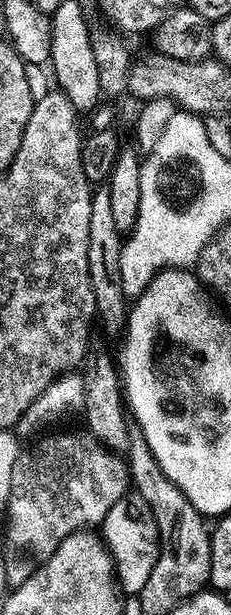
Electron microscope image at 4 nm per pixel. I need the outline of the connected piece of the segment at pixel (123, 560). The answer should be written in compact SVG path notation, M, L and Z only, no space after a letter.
M127 492L123 498L116 500L116 504L108 508L108 516L104 516L100 537L114 563L114 577L121 593L137 596L148 581L148 576L152 576L152 568L156 568L158 559L158 529L152 508L148 508L148 500L133 492Z

